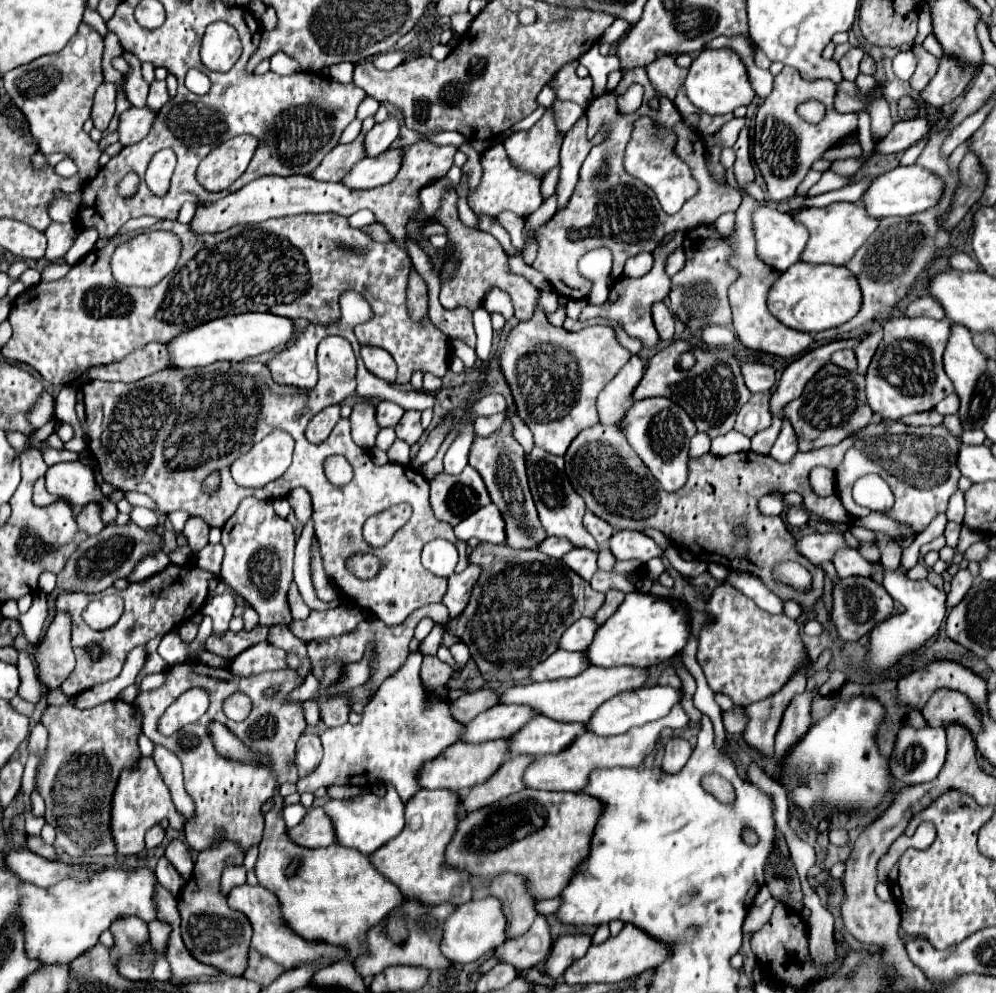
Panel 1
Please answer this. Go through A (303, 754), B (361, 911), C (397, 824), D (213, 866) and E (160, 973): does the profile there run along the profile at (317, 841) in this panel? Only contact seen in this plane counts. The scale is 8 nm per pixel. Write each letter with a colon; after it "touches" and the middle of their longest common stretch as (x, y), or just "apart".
A: apart
B: touches (306, 846)
C: touches (330, 821)
D: apart
E: apart

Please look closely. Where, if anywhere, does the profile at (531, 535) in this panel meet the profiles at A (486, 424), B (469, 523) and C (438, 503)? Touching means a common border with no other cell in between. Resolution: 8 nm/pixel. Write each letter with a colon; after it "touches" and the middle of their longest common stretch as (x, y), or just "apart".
A: touches (493, 431)
B: touches (502, 519)
C: touches (482, 481)

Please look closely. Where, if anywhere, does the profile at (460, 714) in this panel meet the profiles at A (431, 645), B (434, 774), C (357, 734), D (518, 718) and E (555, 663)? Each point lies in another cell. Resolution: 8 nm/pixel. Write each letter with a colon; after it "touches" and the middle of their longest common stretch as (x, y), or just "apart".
A: apart
B: apart
C: touches (452, 716)
D: touches (481, 713)
E: apart

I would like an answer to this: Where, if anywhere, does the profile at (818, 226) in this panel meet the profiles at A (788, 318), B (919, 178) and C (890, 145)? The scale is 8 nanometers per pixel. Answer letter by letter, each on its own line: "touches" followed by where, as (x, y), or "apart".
A: touches (821, 263)
B: touches (867, 213)
C: apart

